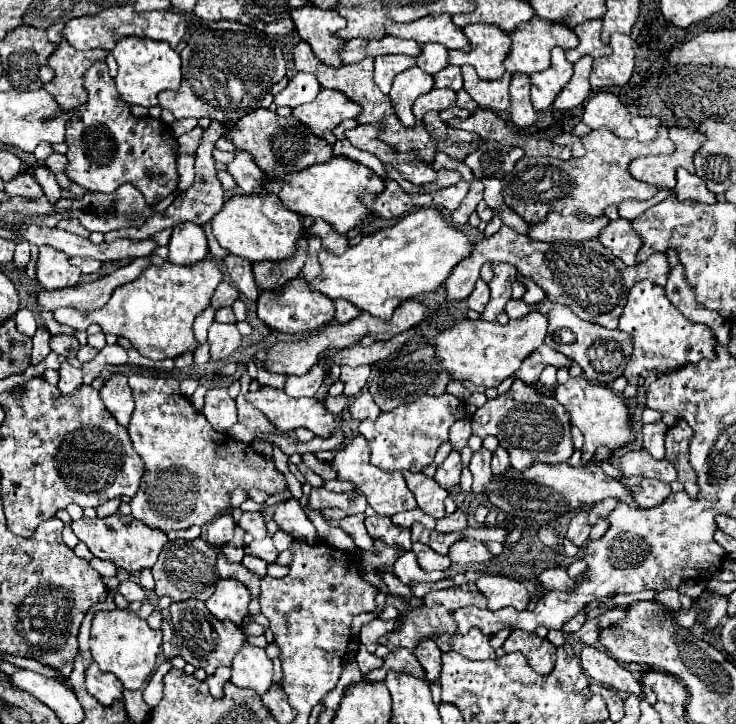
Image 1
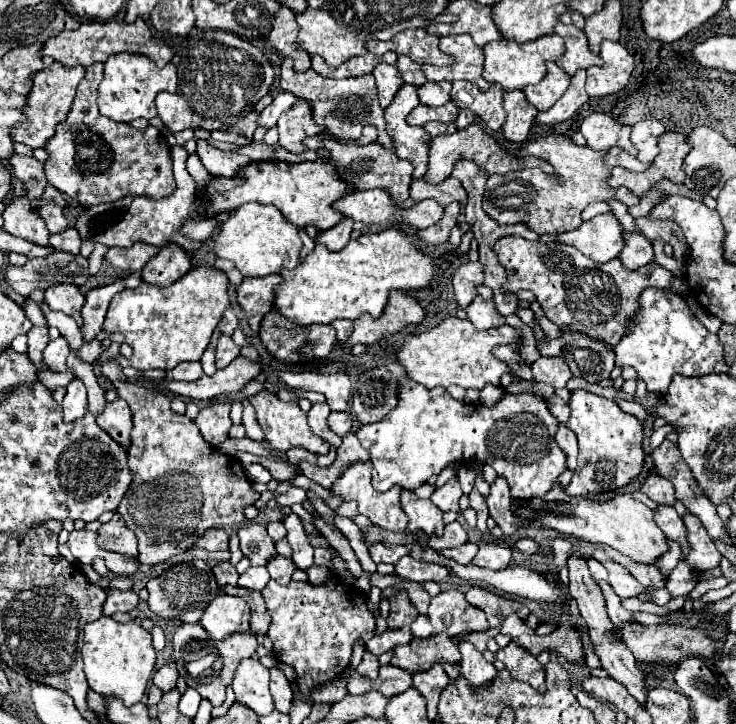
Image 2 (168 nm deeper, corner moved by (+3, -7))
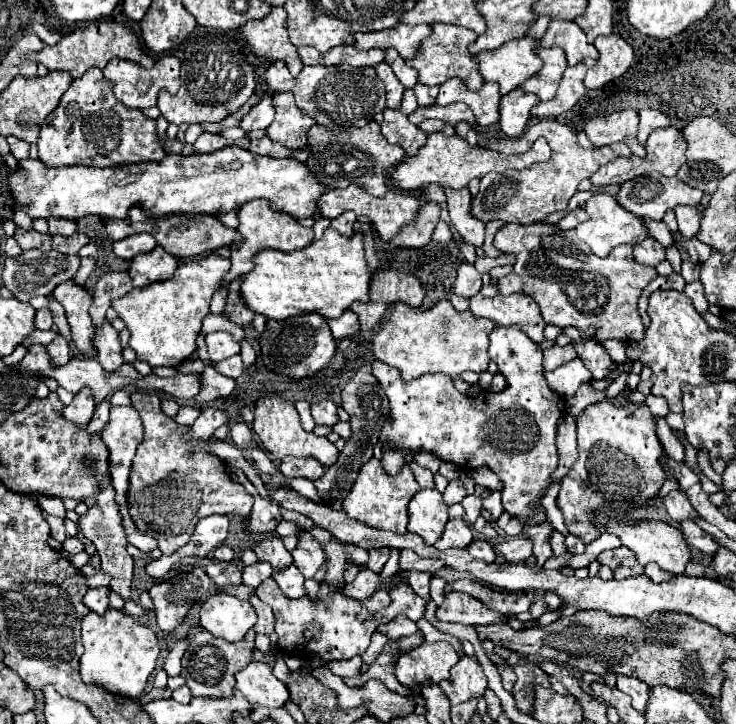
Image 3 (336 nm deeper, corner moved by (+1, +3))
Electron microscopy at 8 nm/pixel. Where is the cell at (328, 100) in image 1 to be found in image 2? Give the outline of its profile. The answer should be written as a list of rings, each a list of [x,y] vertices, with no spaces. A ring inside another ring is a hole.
[[[302,98],[298,100],[298,104],[294,104],[294,108],[290,108],[290,112],[280,116],[276,126],[280,132],[278,144],[282,148],[286,148],[288,152],[296,152],[296,154],[306,150],[304,138],[324,132],[324,128],[314,122],[312,104],[308,100],[302,100]]]

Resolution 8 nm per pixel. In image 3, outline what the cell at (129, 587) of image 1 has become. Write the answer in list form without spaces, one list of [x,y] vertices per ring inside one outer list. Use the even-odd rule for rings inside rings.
[[[106,586],[88,590],[84,596],[84,604],[96,614],[104,614],[108,610],[108,590],[110,588],[106,588]]]

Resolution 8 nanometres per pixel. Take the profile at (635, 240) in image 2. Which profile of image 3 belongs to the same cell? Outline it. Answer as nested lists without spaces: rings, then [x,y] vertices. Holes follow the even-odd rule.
[[[650,236],[644,242],[640,242],[640,246],[634,246],[634,260],[644,266],[660,264],[666,258],[664,254],[666,254],[666,250],[660,246],[660,242],[656,242]]]

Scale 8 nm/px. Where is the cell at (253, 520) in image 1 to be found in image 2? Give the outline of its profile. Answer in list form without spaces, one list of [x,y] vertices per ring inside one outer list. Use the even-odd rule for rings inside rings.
[[[246,522],[238,528],[238,538],[240,538],[240,550],[244,556],[250,558],[254,566],[266,564],[272,556],[276,556],[274,550],[274,540],[268,536],[266,528],[256,522]]]

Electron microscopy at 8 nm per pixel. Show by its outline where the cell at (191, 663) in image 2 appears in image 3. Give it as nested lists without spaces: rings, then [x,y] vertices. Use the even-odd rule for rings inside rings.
[[[200,626],[190,628],[192,646],[188,646],[188,652],[182,658],[182,676],[186,678],[186,686],[190,688],[192,696],[208,696],[208,698],[230,698],[234,690],[234,674],[240,672],[248,662],[252,662],[254,654],[254,630],[248,630],[248,634],[232,644],[232,642],[220,642],[220,638],[212,638],[208,632],[200,630]]]

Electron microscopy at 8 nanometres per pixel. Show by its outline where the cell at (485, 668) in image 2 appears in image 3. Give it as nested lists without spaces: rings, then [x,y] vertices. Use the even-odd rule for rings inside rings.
[[[464,656],[460,662],[450,670],[450,678],[446,684],[438,684],[442,692],[448,696],[450,704],[456,706],[460,702],[468,702],[472,698],[482,698],[486,690],[486,676],[482,672],[482,666]]]

